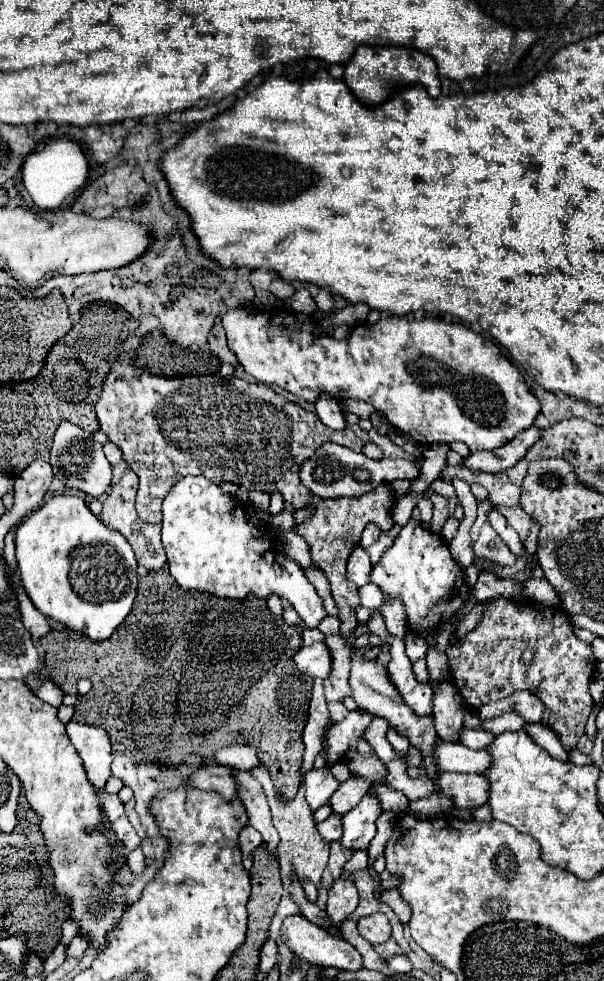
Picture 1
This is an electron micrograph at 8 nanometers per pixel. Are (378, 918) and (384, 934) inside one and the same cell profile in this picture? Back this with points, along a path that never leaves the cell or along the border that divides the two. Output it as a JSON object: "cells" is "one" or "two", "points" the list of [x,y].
{"cells":"one","points":[[382,926]]}

